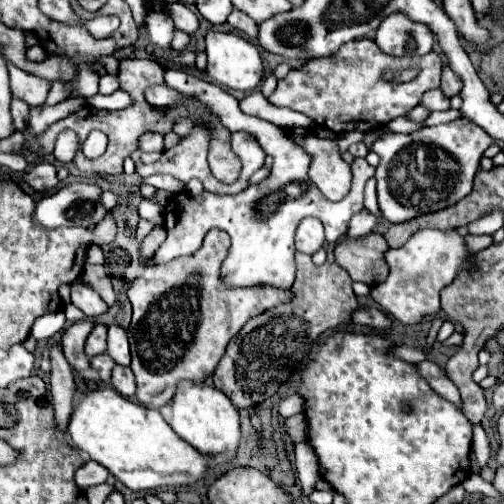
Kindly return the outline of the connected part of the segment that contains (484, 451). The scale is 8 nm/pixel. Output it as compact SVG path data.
M472 424L472 432L472 449L476 455L480 469L483 469L487 466L491 455L489 440L480 424Z

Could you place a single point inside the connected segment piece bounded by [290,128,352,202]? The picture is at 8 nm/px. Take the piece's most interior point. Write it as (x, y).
(328, 171)

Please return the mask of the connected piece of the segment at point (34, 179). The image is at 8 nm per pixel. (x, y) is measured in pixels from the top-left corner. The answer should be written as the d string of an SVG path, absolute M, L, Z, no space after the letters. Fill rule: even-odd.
M42 162L38 166L34 166L26 178L24 178L34 190L48 190L58 186L58 178L56 178L56 168L48 162Z

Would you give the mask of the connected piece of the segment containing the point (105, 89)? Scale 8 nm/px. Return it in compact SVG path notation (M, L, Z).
M104 76L104 78L100 78L100 94L112 94L112 92L116 92L118 90L118 80L116 80L116 76Z

